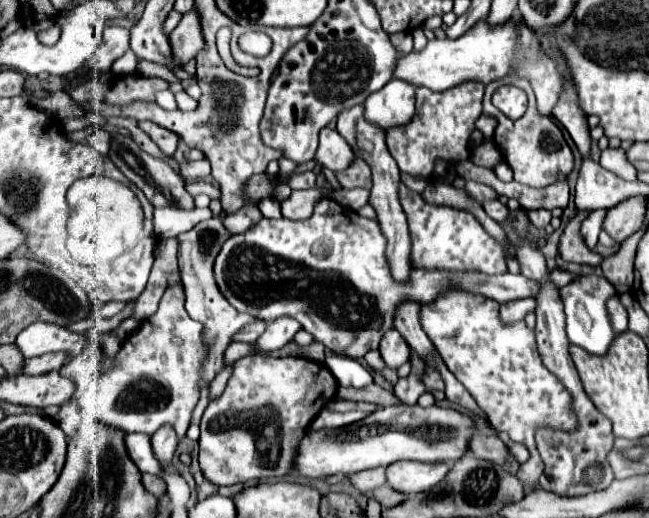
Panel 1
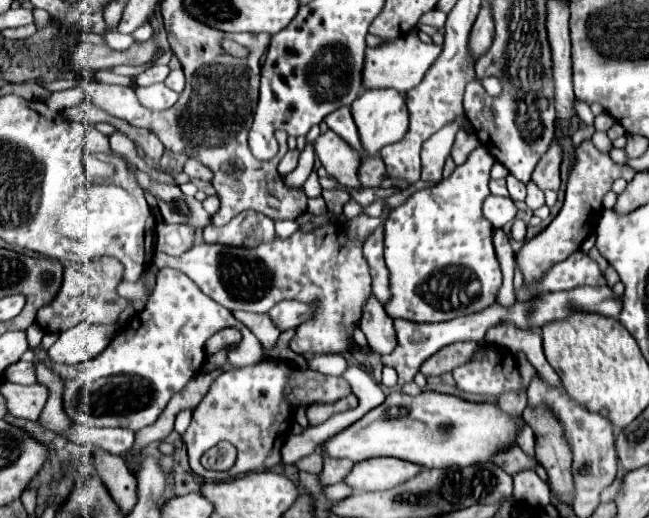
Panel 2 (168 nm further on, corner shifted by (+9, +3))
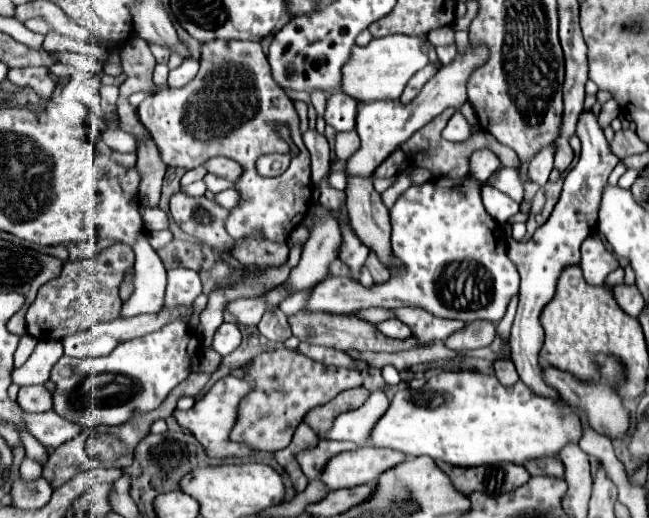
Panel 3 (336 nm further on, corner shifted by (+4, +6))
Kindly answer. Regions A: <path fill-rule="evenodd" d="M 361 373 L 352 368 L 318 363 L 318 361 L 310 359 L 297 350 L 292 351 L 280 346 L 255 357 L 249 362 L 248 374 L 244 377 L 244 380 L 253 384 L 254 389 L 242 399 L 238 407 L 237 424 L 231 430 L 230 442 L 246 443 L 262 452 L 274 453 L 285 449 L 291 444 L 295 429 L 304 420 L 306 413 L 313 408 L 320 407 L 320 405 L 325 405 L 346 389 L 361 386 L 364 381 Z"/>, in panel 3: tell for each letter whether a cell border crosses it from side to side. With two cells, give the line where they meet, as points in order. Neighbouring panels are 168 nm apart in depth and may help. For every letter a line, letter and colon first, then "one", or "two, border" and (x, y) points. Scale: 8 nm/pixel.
A: one

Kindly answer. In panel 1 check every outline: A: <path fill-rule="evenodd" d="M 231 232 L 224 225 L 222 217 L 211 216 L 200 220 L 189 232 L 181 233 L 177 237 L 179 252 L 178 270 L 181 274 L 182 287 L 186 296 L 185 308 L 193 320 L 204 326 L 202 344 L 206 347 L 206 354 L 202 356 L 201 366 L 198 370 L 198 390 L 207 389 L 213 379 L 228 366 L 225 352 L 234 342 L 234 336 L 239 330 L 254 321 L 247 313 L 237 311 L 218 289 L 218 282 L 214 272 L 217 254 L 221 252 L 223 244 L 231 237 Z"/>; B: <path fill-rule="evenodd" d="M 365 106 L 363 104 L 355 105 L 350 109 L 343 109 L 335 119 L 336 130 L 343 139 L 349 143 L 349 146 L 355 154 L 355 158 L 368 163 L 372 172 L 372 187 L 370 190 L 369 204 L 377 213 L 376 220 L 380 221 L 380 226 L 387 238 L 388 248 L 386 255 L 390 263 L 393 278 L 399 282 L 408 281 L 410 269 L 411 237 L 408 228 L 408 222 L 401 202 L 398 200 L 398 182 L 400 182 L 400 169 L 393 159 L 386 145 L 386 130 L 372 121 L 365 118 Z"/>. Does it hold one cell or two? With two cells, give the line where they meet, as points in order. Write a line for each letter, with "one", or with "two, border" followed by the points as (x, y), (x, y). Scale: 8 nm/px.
A: one
B: one

